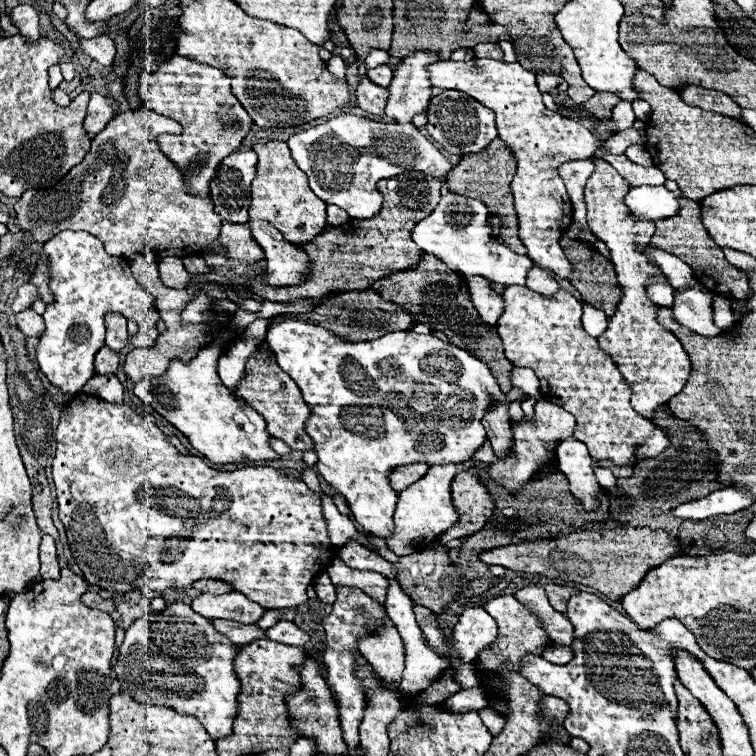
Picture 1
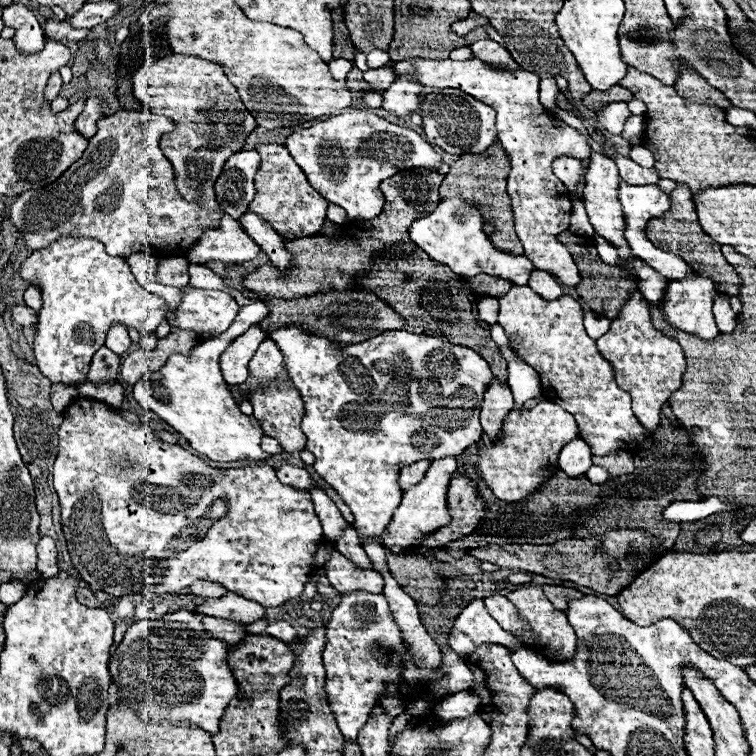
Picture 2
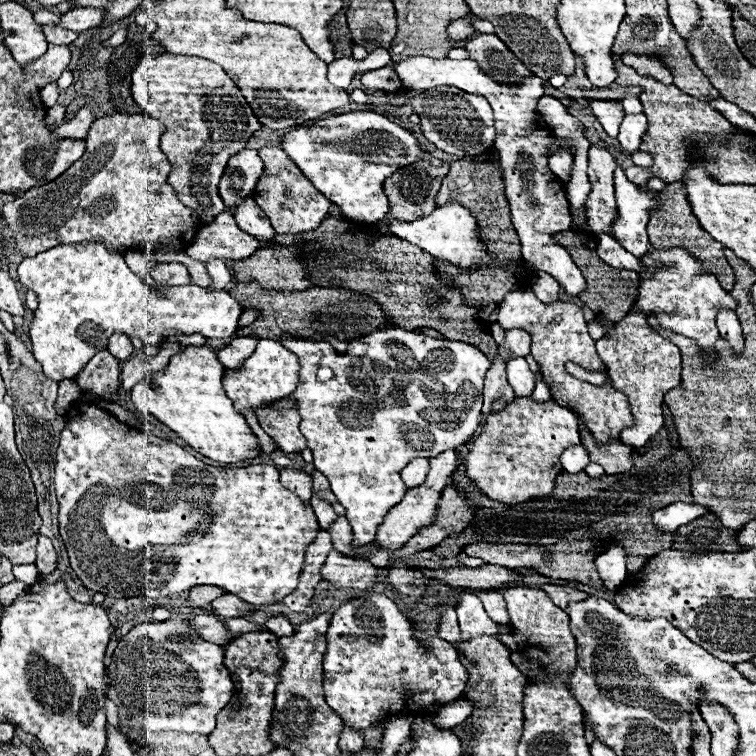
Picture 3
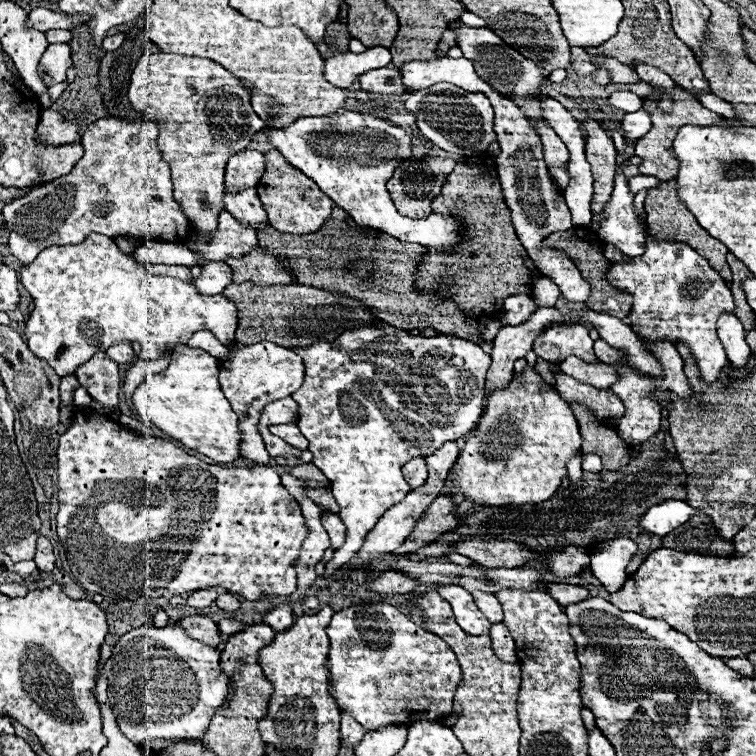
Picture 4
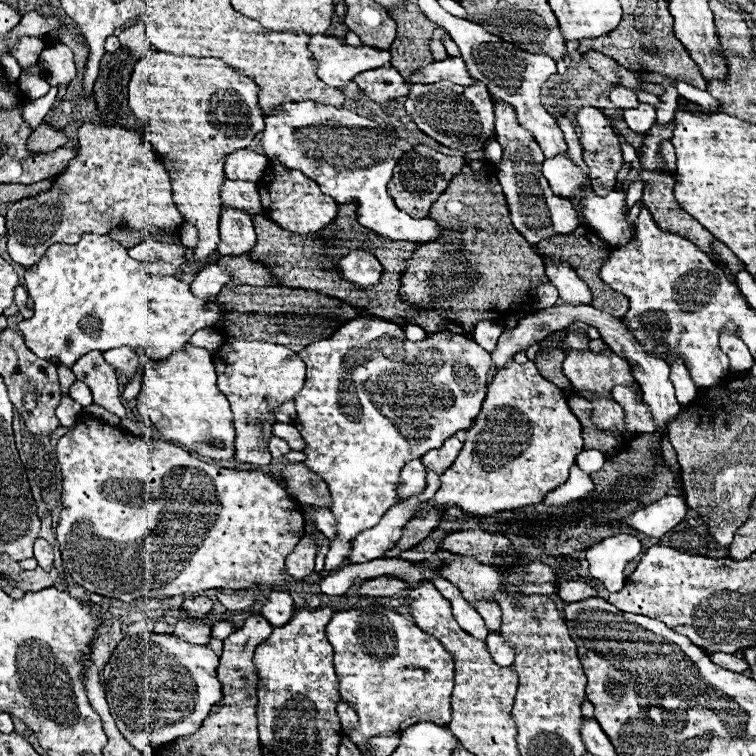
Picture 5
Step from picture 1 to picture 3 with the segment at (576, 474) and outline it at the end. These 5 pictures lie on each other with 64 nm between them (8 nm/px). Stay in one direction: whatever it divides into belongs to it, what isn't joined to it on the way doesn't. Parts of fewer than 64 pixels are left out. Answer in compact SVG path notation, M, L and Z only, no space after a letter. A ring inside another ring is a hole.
M576 444L576 446L570 446L568 450L564 450L562 454L562 466L568 474L576 474L576 472L582 472L586 468L586 464L590 462L590 456L586 452L586 448L582 444Z

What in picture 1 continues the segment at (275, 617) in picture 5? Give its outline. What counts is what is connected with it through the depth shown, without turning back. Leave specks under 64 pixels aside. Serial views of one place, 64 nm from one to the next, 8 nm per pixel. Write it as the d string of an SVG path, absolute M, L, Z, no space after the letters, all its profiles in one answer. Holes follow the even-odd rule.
M280 620L272 628L268 628L266 630L266 638L268 640L276 640L280 644L288 644L288 646L304 646L306 642L310 642L310 634L300 630L290 620Z

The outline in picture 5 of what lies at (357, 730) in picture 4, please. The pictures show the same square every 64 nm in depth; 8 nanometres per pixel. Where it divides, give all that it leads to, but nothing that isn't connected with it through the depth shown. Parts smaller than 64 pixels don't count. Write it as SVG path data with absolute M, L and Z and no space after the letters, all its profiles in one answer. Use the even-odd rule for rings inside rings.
M338 702L338 716L340 716L340 722L342 722L342 732L346 734L348 730L354 730L356 724L358 724L358 716L356 712L344 704L344 702Z

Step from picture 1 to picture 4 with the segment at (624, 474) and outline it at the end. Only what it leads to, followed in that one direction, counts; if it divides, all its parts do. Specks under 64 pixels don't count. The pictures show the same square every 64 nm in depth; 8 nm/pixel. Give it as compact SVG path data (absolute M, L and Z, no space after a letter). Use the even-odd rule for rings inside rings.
M572 404L574 416L580 426L582 434L582 452L584 454L598 454L602 458L602 464L606 470L620 470L624 464L628 464L628 446L618 438L616 430L604 428L592 420L592 414L580 406Z

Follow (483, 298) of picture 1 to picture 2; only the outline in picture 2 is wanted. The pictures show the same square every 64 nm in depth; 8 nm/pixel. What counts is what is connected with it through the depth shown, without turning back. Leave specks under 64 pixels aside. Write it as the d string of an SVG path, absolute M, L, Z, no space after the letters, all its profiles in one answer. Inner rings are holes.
M480 296L480 298L476 298L476 304L478 304L480 318L486 324L496 324L496 318L498 318L498 298Z

